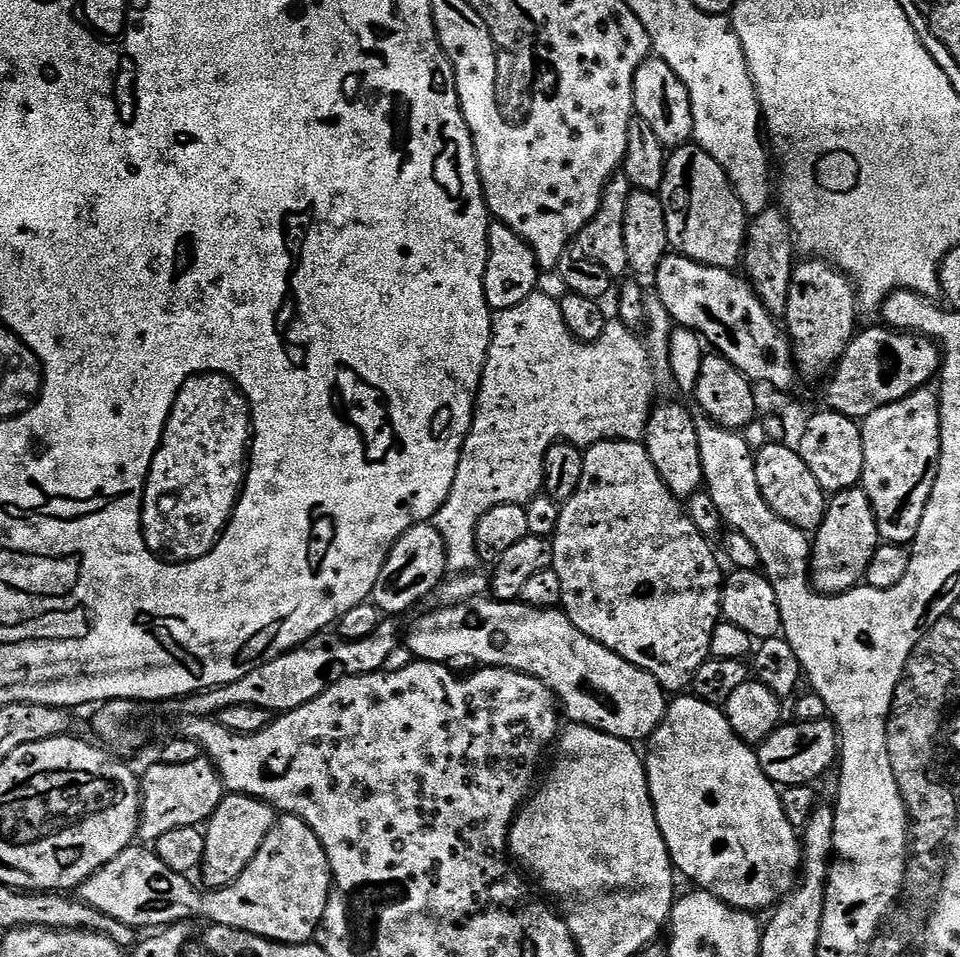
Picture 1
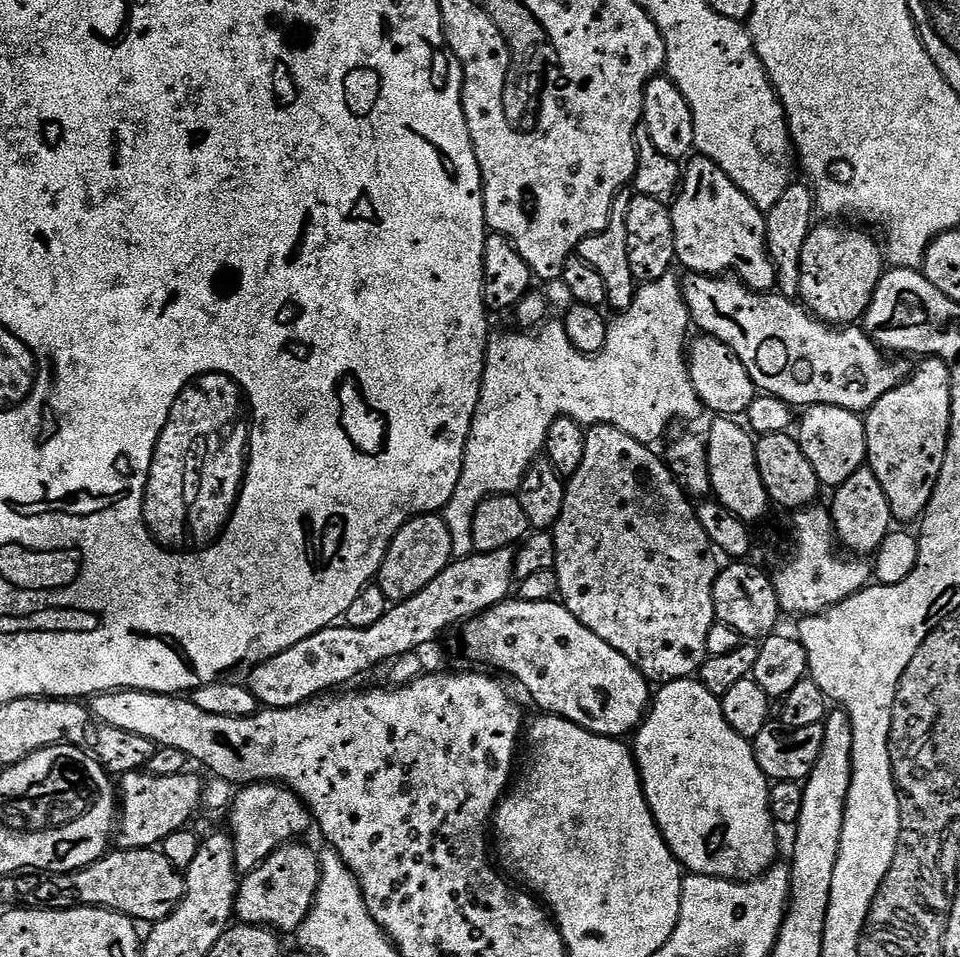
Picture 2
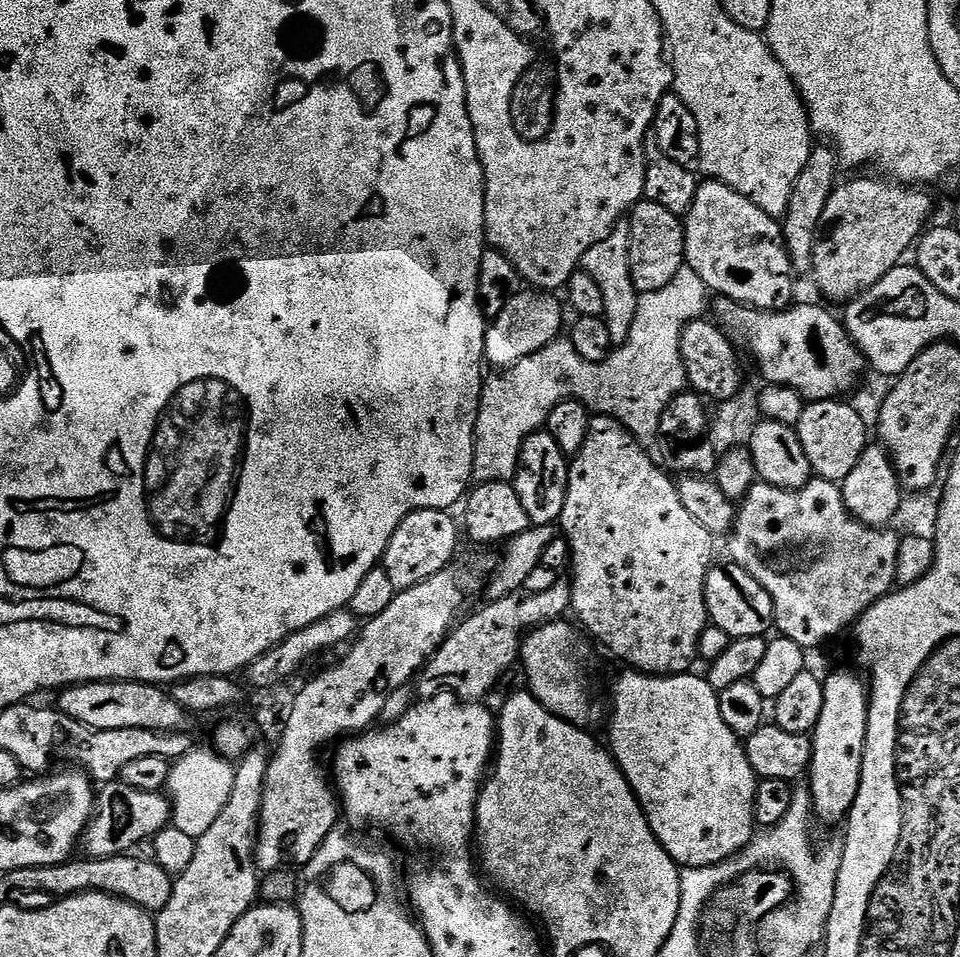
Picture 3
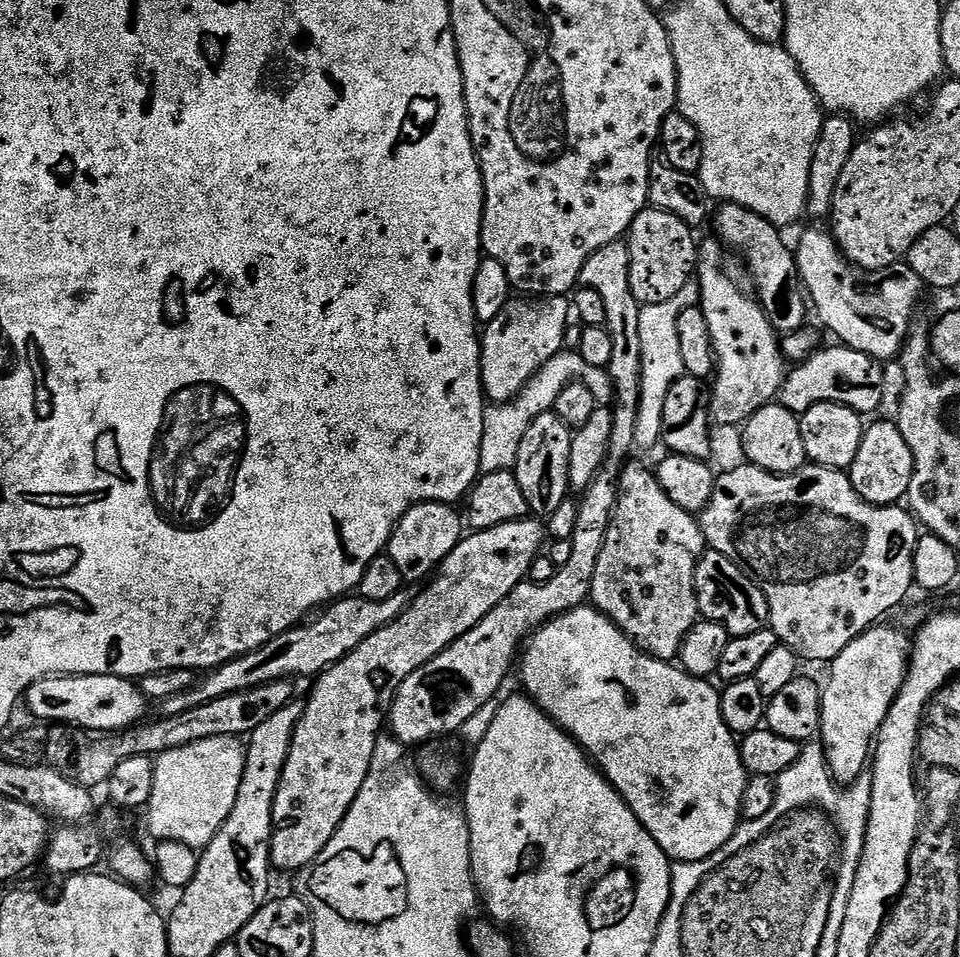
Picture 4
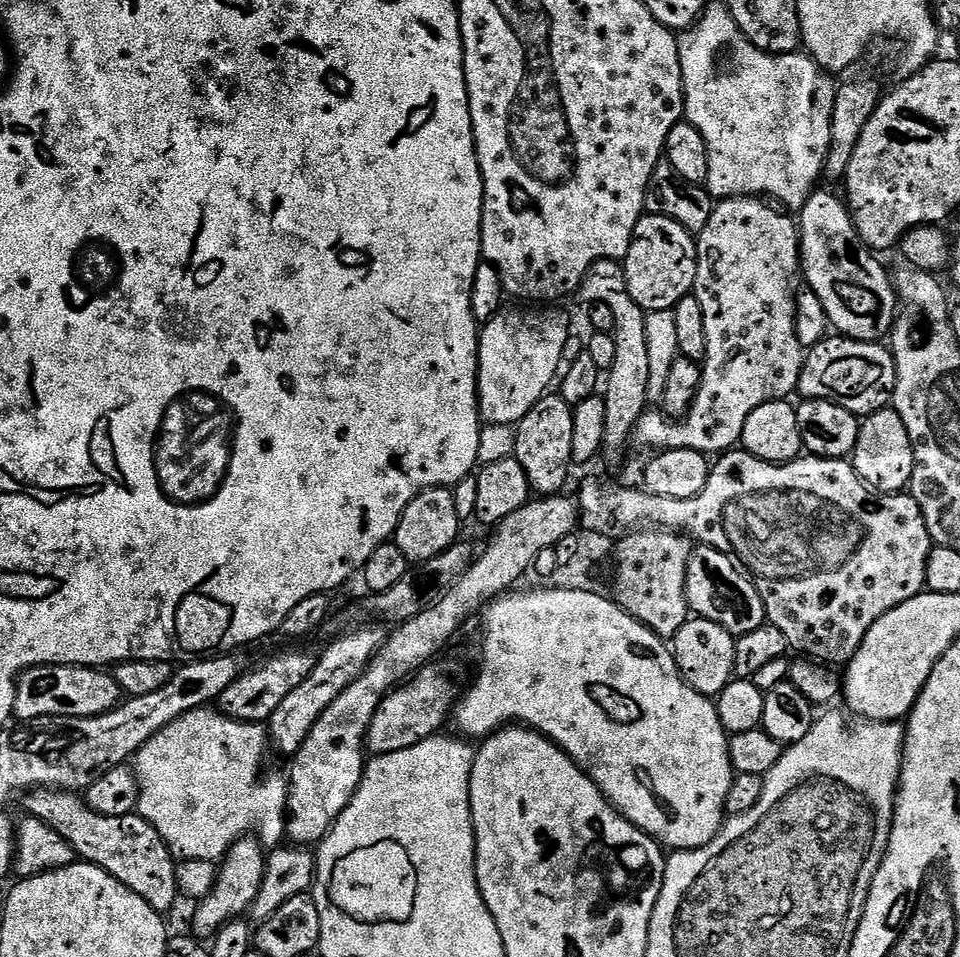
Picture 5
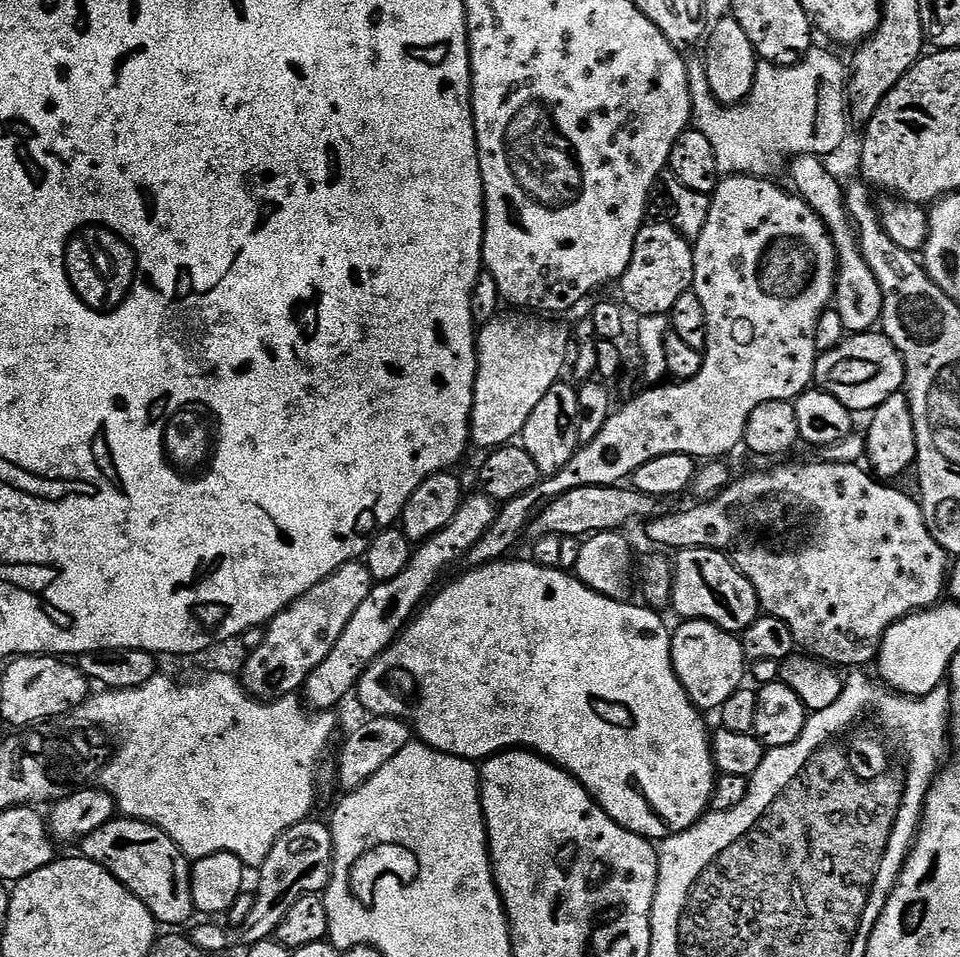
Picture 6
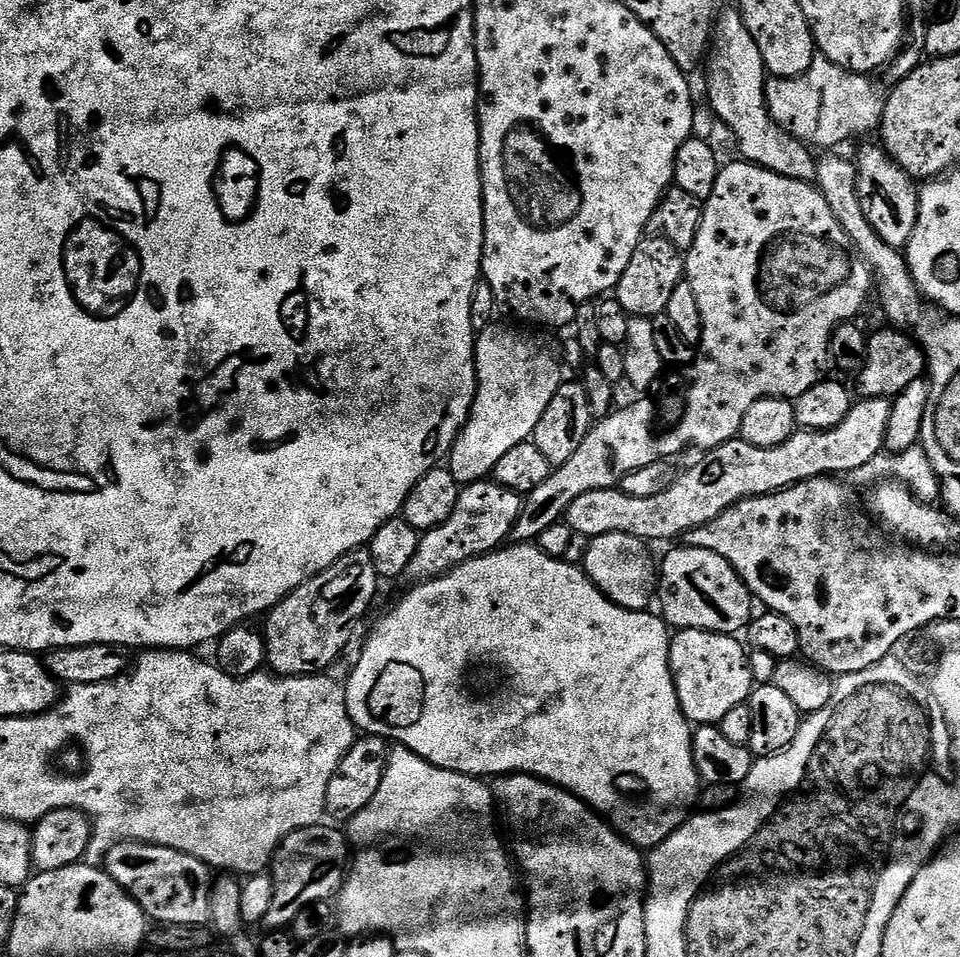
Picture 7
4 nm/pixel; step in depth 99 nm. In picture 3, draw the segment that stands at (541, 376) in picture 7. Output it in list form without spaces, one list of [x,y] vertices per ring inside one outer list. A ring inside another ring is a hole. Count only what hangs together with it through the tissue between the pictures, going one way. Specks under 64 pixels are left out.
[[[521,290],[506,302],[502,314],[491,317],[490,327],[484,333],[484,355],[489,365],[497,364],[497,369],[503,370],[509,364],[517,364],[522,358],[542,350],[561,335],[561,301],[552,296],[555,295],[548,290]]]

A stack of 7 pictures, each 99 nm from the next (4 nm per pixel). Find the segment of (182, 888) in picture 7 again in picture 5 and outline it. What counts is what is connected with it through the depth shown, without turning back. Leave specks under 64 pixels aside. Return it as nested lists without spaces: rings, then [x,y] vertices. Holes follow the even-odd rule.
[[[58,788],[32,790],[24,798],[23,811],[46,822],[46,826],[58,830],[58,834],[76,851],[81,861],[96,864],[114,878],[118,878],[118,882],[134,890],[134,894],[141,896],[158,913],[168,914],[175,906],[176,900],[178,901],[177,861],[149,820],[139,814],[98,814],[83,795]]]

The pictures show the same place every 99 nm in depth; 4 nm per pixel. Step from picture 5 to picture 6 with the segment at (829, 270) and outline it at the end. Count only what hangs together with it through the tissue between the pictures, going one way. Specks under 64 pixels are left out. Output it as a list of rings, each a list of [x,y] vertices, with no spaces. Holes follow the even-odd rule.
[[[797,156],[791,161],[792,184],[797,196],[800,196],[822,218],[827,226],[832,240],[836,244],[838,257],[838,275],[836,277],[836,295],[834,297],[834,311],[842,314],[845,329],[852,334],[868,334],[872,328],[881,323],[882,290],[878,286],[878,278],[866,266],[860,253],[860,241],[856,238],[856,229],[848,219],[848,208],[844,204],[845,185],[827,168],[825,161],[818,156]]]

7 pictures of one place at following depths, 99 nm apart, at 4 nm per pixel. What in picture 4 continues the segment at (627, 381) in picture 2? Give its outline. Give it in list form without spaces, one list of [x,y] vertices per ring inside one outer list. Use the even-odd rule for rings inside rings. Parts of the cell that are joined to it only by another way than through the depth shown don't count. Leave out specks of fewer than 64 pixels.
[[[693,282],[682,286],[674,298],[666,302],[646,304],[640,310],[640,333],[642,334],[642,378],[640,379],[640,409],[636,427],[636,448],[652,448],[661,443],[662,410],[666,396],[674,382],[685,375],[682,366],[682,350],[678,346],[678,314],[687,308],[695,308],[700,303],[700,285]],[[560,351],[529,378],[526,386],[513,400],[507,400],[504,404],[492,404],[485,411],[482,454],[480,455],[481,473],[507,472],[515,469],[518,446],[522,446],[522,438],[526,434],[530,422],[534,422],[534,418],[538,418],[543,412],[552,411],[558,394],[562,394],[565,386],[573,382],[590,386],[597,405],[611,405],[614,399],[614,389],[612,379],[609,378],[607,371],[585,364],[575,351]]]

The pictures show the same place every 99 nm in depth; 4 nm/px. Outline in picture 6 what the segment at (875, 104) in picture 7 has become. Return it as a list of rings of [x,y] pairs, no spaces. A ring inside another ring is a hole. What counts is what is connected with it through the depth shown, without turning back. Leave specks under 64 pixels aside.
[[[813,46],[805,56],[803,56],[797,64],[791,64],[785,68],[779,68],[776,64],[765,64],[763,62],[756,65],[756,77],[754,78],[754,86],[747,101],[743,104],[720,104],[716,100],[716,95],[710,90],[710,82],[706,78],[706,70],[703,63],[694,62],[688,64],[688,85],[690,86],[690,98],[692,99],[692,118],[691,123],[694,125],[695,131],[706,134],[706,138],[710,142],[711,148],[714,150],[714,158],[718,158],[718,170],[724,176],[762,176],[765,178],[775,177],[775,172],[785,171],[786,165],[790,158],[797,156],[818,156],[828,158],[831,152],[836,152],[844,144],[844,139],[848,136],[848,128],[850,129],[850,109],[848,106],[848,77],[846,64],[839,60],[832,52],[820,46]]]

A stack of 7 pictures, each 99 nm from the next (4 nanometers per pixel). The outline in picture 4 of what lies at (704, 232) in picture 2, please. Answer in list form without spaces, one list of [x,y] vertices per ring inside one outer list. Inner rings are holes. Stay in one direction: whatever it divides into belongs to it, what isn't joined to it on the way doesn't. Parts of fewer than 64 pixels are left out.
[[[721,203],[715,209],[716,232],[721,245],[740,252],[752,280],[756,283],[755,295],[767,314],[768,320],[777,333],[787,334],[798,332],[805,327],[804,320],[810,316],[810,304],[806,299],[806,289],[800,279],[800,271],[796,265],[793,249],[783,240],[781,229],[776,228],[766,218],[754,214],[737,204]],[[729,244],[729,245],[728,245]]]

